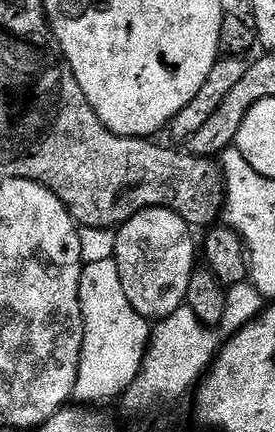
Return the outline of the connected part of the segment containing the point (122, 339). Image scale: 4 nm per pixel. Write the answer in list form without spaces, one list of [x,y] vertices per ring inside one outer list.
[[[84,226],[79,239],[86,264],[78,289],[83,328],[81,364],[73,398],[79,404],[99,404],[95,402],[111,402],[114,398],[116,401],[133,384],[147,351],[151,324],[137,313],[125,295],[120,270],[113,259],[114,233],[110,229]]]

